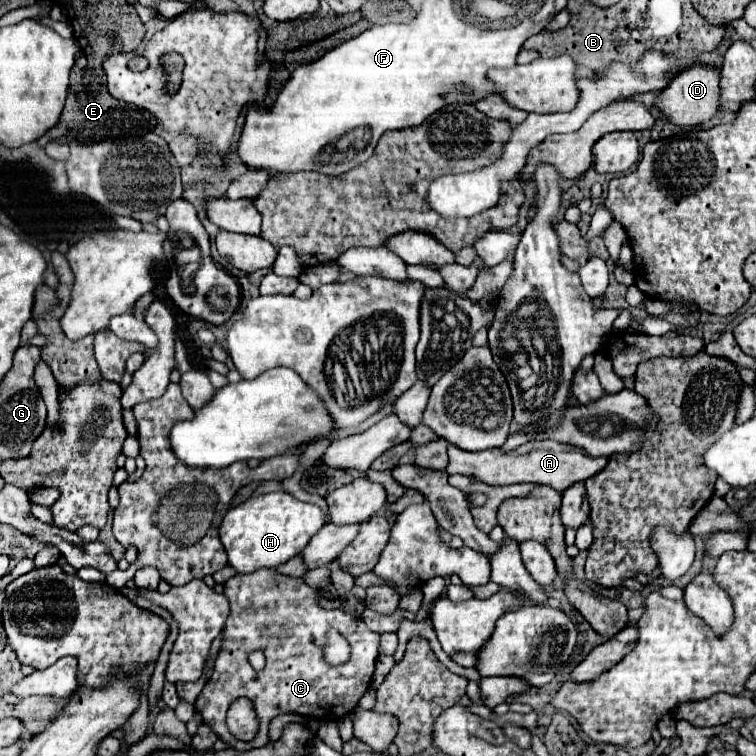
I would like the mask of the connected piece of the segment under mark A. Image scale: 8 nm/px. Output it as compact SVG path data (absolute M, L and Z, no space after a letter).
M532 440L526 442L512 452L504 452L502 448L488 448L482 452L466 452L456 446L448 446L448 474L464 474L472 476L480 482L494 484L494 486L506 486L506 484L516 484L516 482L534 482L534 484L548 484L558 492L564 492L576 482L584 482L590 476L598 474L606 464L608 458L600 456L594 458L586 450L570 444L560 444L556 440Z

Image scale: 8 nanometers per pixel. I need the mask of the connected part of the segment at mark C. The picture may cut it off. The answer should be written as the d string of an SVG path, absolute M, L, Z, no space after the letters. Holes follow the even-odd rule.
M276 570L236 574L224 584L224 594L230 600L232 612L224 628L224 642L216 658L214 672L200 692L196 708L204 722L226 744L236 750L250 750L268 744L268 724L280 714L302 714L316 720L340 720L358 706L358 700L370 688L380 638L380 634L368 630L364 620L354 618L340 608L320 608L310 586L306 586L300 578L282 576ZM330 628L336 628L350 642L350 662L330 666L324 660L322 648ZM254 650L262 650L266 656L266 666L262 672L252 670L248 662L248 654ZM242 696L254 702L260 718L260 732L252 742L236 740L226 726L226 710L236 698Z

